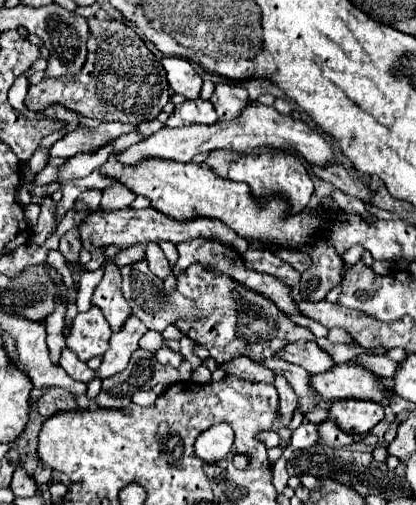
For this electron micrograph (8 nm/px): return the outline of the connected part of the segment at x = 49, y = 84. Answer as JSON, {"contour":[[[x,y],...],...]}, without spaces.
{"contour":[[[89,17],[87,25],[89,25],[91,37],[87,41],[87,59],[85,59],[83,69],[75,77],[49,77],[37,85],[29,85],[29,91],[25,97],[27,109],[41,111],[49,105],[63,105],[63,107],[67,107],[83,117],[89,117],[89,119],[121,121],[121,123],[131,123],[131,125],[139,125],[143,121],[157,119],[157,115],[163,111],[163,107],[171,99],[167,77],[163,73],[161,61],[147,49],[145,41],[123,21],[117,21],[117,19],[103,19],[101,21],[97,17]]]}

